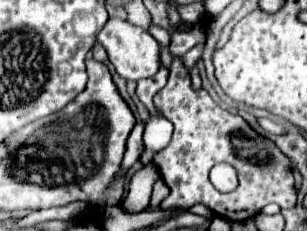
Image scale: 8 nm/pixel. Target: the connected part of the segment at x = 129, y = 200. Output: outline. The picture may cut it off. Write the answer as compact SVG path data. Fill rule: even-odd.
M150 163L146 167L142 167L132 179L130 179L130 187L126 197L122 199L120 207L126 213L140 213L146 211L150 205L150 193L152 193L152 185L158 179L158 169Z

